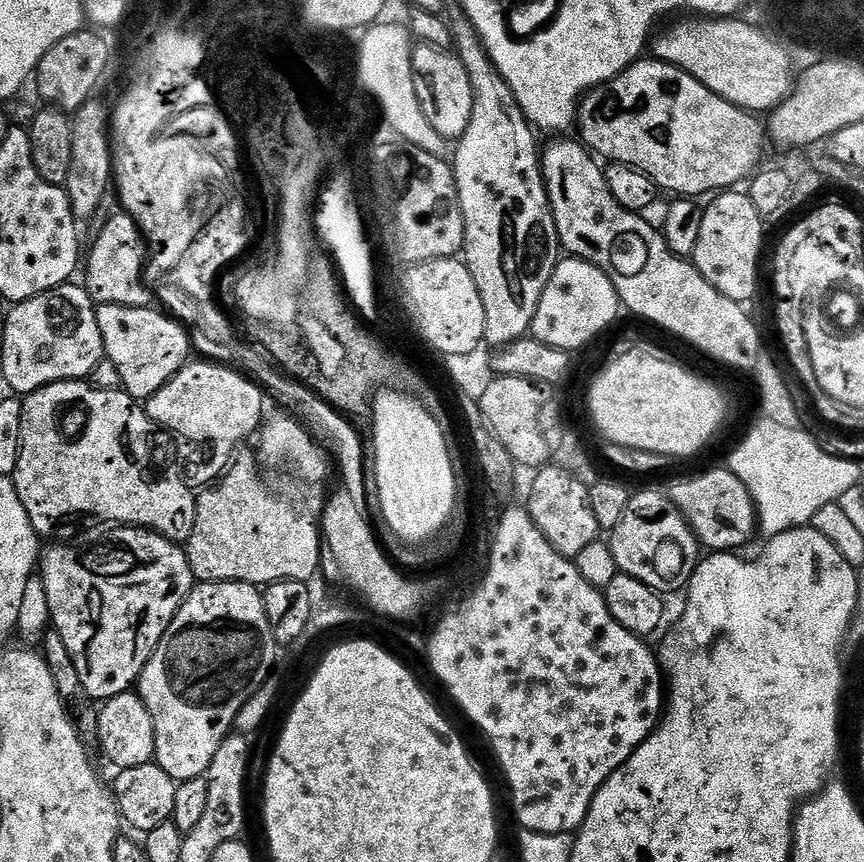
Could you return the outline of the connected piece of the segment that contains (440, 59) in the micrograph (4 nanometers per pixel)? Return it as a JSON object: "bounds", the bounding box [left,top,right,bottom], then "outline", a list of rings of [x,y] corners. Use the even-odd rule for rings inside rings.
{"bounds":[411,44,473,142],"outline":[[[420,44],[412,51],[411,70],[419,105],[430,126],[445,141],[454,142],[466,132],[473,109],[473,90],[465,67],[453,53],[433,45]]]}

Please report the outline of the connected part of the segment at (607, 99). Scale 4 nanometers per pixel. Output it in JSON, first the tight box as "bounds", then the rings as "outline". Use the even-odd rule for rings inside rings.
{"bounds":[578,58,766,198],"outline":[[[641,58],[616,79],[593,88],[578,105],[579,139],[597,157],[625,164],[646,174],[657,189],[673,192],[676,198],[701,198],[707,192],[719,194],[735,189],[761,167],[766,130],[755,115],[734,106],[726,98],[718,98],[702,82],[681,68],[655,58]]]}

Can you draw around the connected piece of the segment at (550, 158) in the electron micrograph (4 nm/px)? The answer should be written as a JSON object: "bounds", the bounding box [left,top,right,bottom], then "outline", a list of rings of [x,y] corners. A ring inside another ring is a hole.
{"bounds":[541,138,640,270],"outline":[[[568,138],[557,139],[560,141],[552,143],[541,153],[544,184],[561,249],[571,257],[587,260],[601,270],[608,268],[608,260],[632,260],[632,232],[640,232],[640,228],[636,228],[636,220],[640,214],[625,210],[617,202],[605,180],[603,167],[598,166],[599,161],[579,141],[570,142],[564,139]]]}

